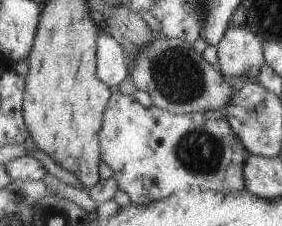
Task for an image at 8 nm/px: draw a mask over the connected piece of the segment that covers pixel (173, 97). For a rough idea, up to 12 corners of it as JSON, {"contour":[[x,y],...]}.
{"contour":[[157,38],[133,80],[176,115],[225,111],[234,88],[192,44]]}

